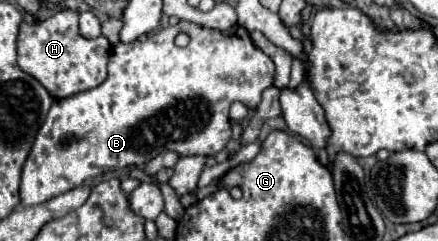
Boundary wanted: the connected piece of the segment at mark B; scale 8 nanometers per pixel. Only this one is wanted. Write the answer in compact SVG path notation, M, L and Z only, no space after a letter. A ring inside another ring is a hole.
M179 21L177 25L165 27L159 33L149 35L147 41L115 45L107 71L109 75L101 85L65 99L57 99L51 105L23 167L23 207L45 203L101 173L131 165L145 165L163 151L177 151L179 155L215 155L223 151L231 139L227 117L229 105L241 101L247 109L257 109L263 91L273 85L275 77L273 61L253 45L247 29L235 25L219 31L191 21ZM179 31L189 33L191 41L187 47L175 45L173 39Z

